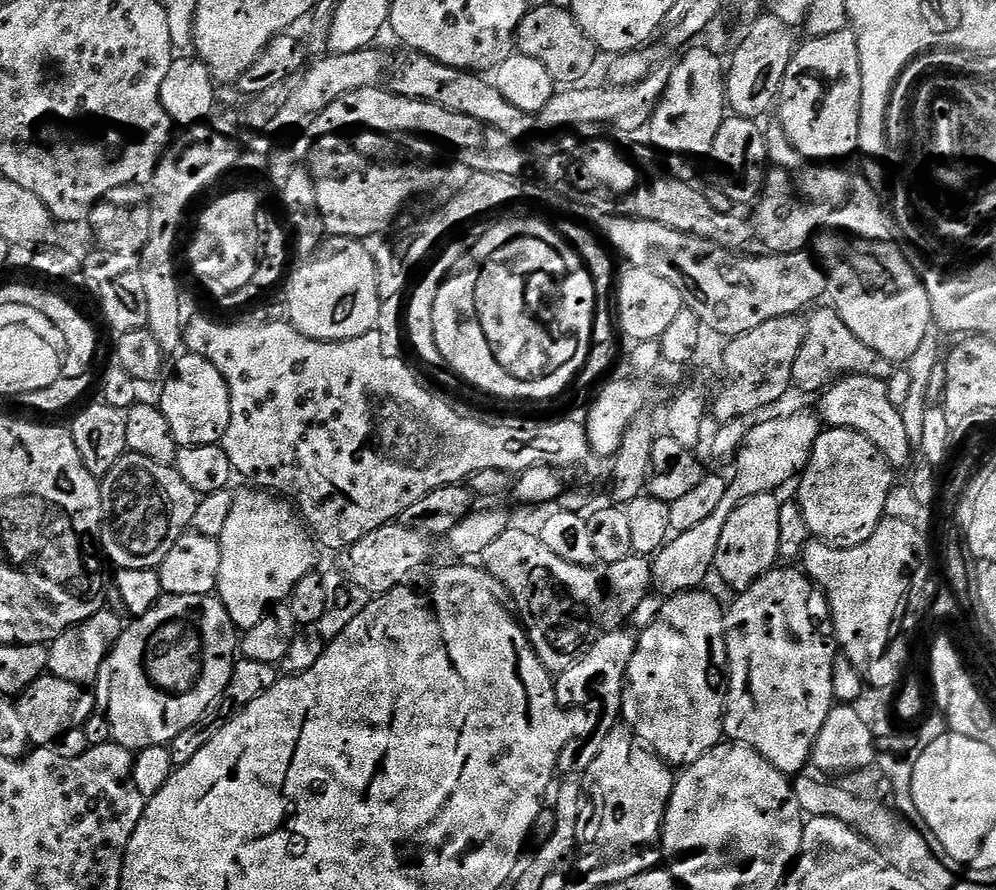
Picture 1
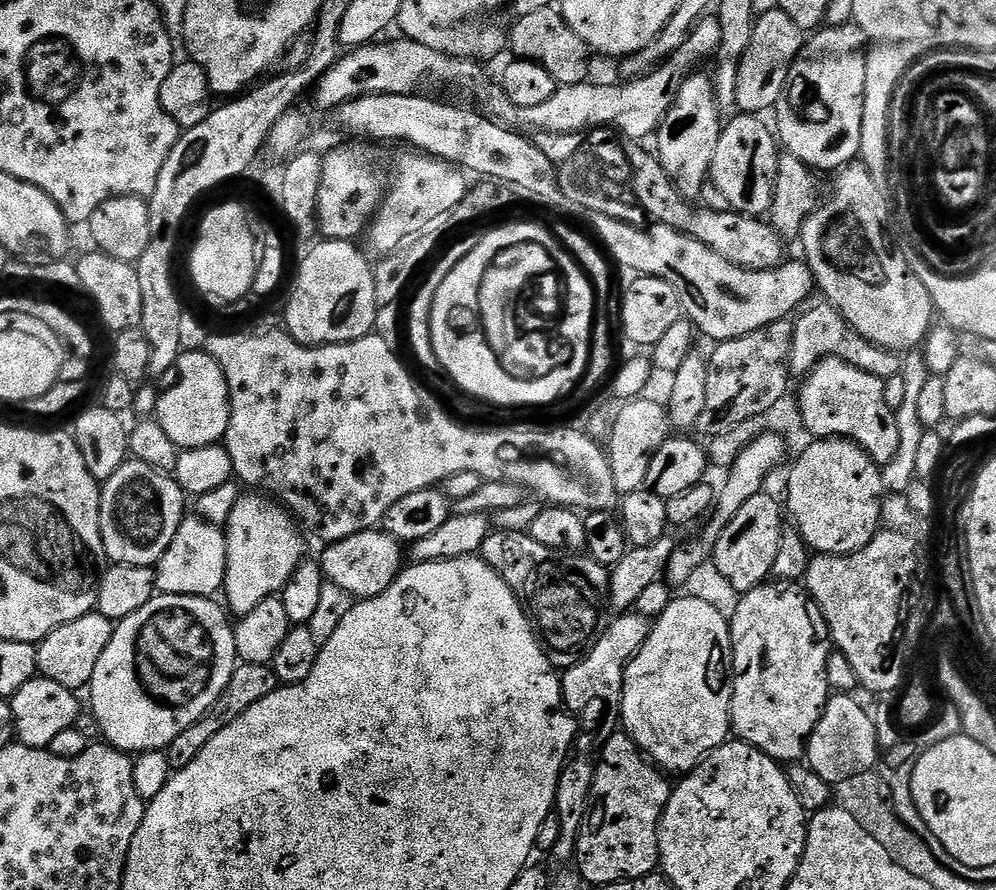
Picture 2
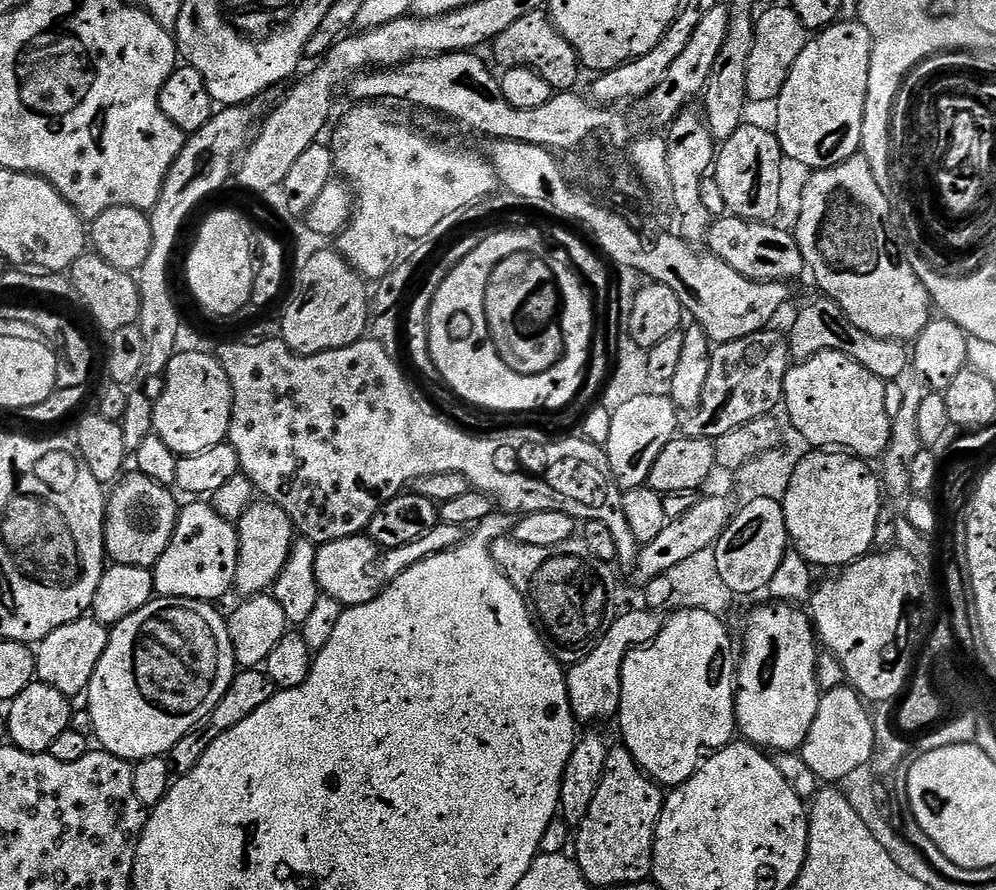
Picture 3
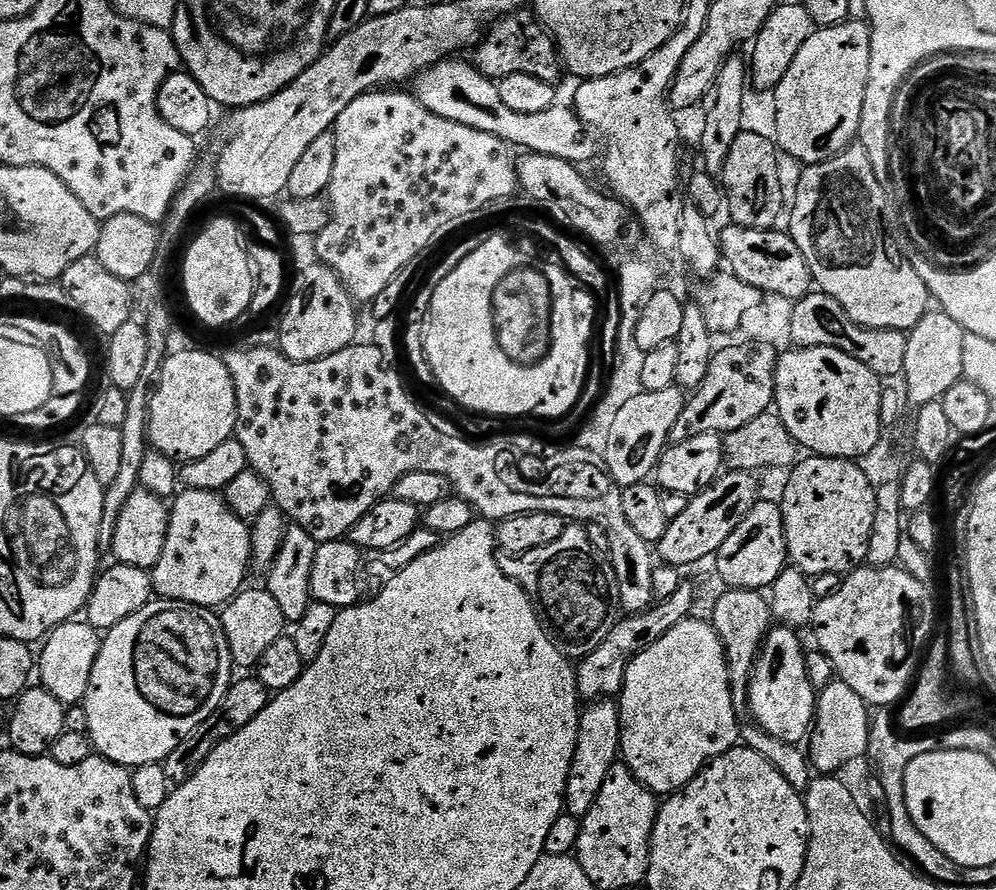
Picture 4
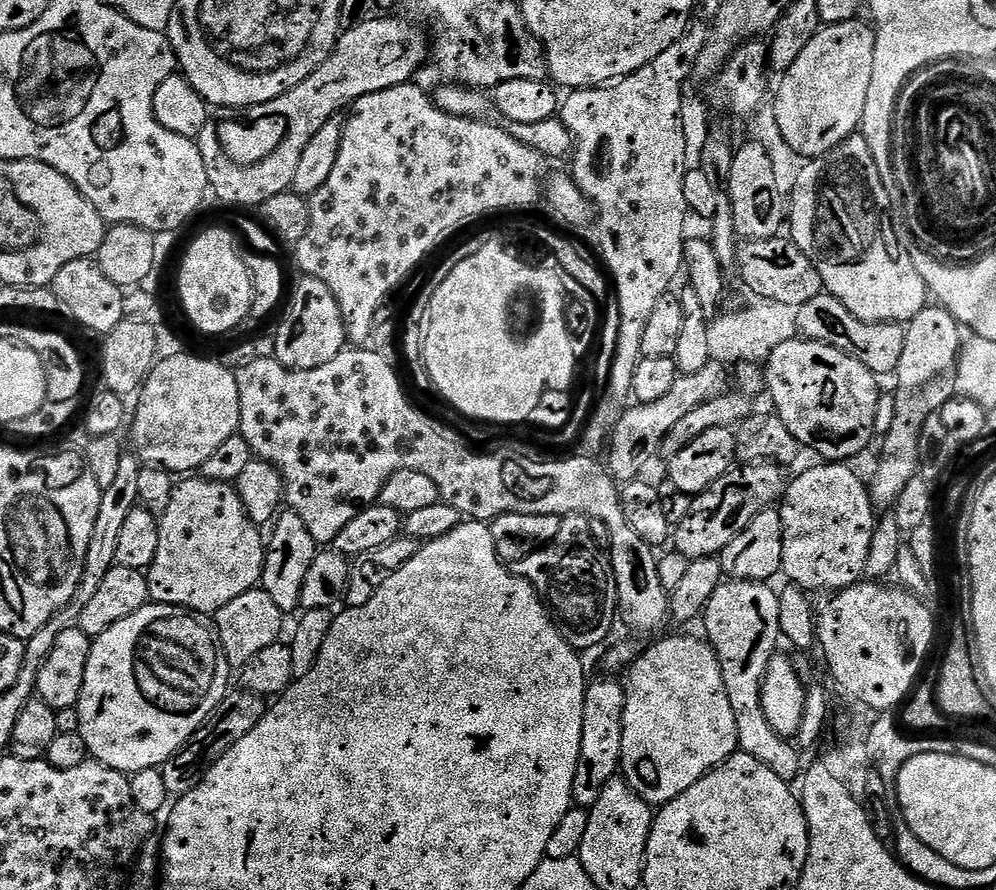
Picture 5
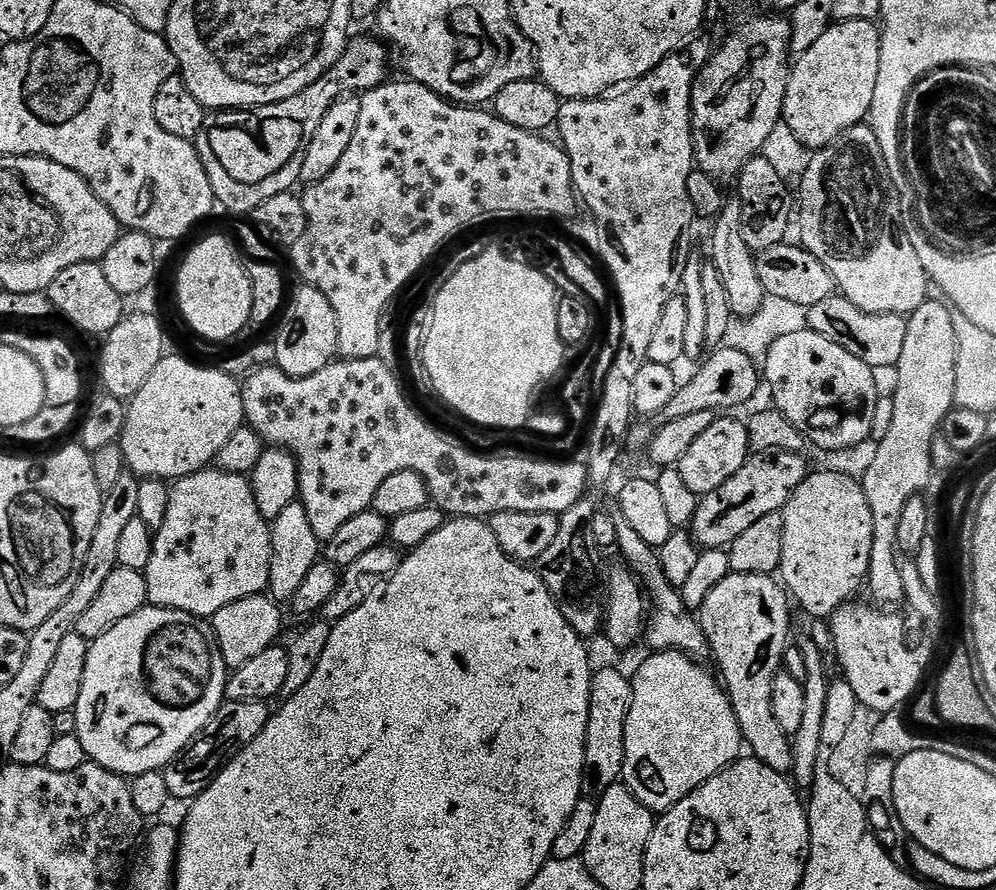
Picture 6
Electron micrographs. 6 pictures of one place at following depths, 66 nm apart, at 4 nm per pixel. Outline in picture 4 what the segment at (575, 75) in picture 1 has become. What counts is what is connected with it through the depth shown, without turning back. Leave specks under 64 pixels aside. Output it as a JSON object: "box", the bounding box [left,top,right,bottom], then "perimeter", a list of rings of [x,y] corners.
{"box":[474,11,562,85],"perimeter":[[[531,11],[517,12],[515,16],[507,16],[505,20],[492,25],[474,55],[476,67],[491,80],[499,82],[510,74],[530,74],[534,78],[542,78],[542,82],[547,84],[559,85],[562,61],[556,50],[556,41]]]}

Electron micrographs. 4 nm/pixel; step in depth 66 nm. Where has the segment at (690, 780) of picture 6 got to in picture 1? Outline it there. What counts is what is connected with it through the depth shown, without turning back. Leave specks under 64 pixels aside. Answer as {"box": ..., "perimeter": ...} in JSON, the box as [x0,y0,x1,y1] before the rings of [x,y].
{"box":[622,590,728,766],"perimeter":[[[707,590],[678,593],[664,600],[658,618],[639,633],[636,649],[630,658],[622,720],[645,748],[656,753],[669,766],[687,766],[698,762],[702,754],[721,743],[724,736],[726,707],[726,669],[728,651],[724,641],[725,609]]]}

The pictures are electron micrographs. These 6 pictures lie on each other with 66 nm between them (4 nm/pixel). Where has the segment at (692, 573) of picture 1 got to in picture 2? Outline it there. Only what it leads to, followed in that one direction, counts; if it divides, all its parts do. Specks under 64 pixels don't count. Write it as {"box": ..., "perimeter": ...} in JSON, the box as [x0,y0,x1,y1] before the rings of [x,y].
{"box":[665,430,788,588],"perimeter":[[[766,430],[762,435],[746,446],[742,450],[742,454],[735,459],[734,466],[727,471],[726,482],[719,487],[717,493],[717,501],[713,505],[713,510],[703,525],[704,532],[702,541],[694,540],[688,546],[681,545],[677,547],[674,554],[668,559],[665,568],[665,579],[667,583],[674,588],[683,587],[690,575],[696,571],[701,564],[706,562],[710,556],[710,548],[715,547],[722,531],[733,520],[734,515],[738,514],[738,510],[742,508],[750,500],[750,498],[759,495],[763,491],[763,484],[772,470],[772,466],[778,465],[786,454],[786,446],[788,448],[785,437]]]}

